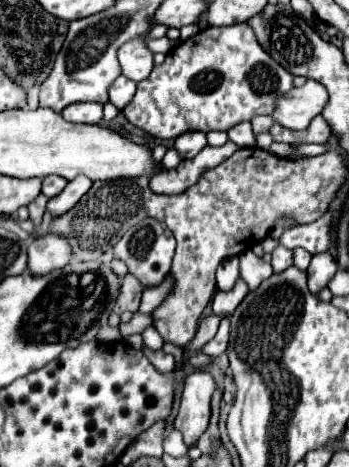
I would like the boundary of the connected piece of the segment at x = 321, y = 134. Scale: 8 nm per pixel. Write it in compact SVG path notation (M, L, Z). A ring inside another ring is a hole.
M323 116L313 118L311 124L305 130L289 130L289 128L279 126L279 124L273 124L269 132L271 132L275 142L287 142L287 144L293 144L293 146L299 146L299 144L325 144L329 134L331 134L329 126L323 120Z

